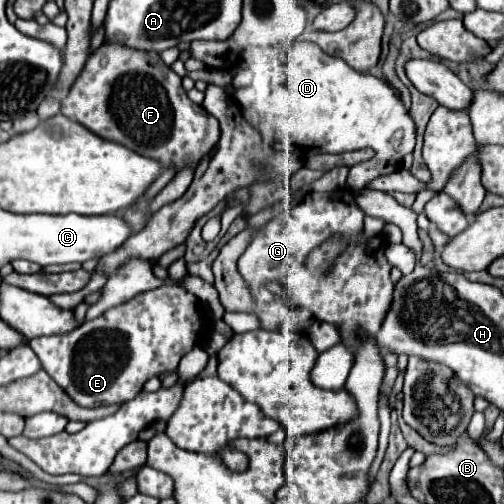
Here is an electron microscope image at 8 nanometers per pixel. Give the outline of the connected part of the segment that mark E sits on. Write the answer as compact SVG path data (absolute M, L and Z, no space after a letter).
M162 285L152 291L144 291L134 295L130 301L108 309L104 315L96 317L94 321L74 329L74 333L50 335L50 337L36 337L30 339L30 347L40 359L42 369L82 407L100 407L112 403L126 403L134 399L144 383L152 377L162 373L170 373L178 367L180 359L194 347L202 343L208 329L204 317L198 309L200 299L190 295L188 291L180 289L178 285Z

